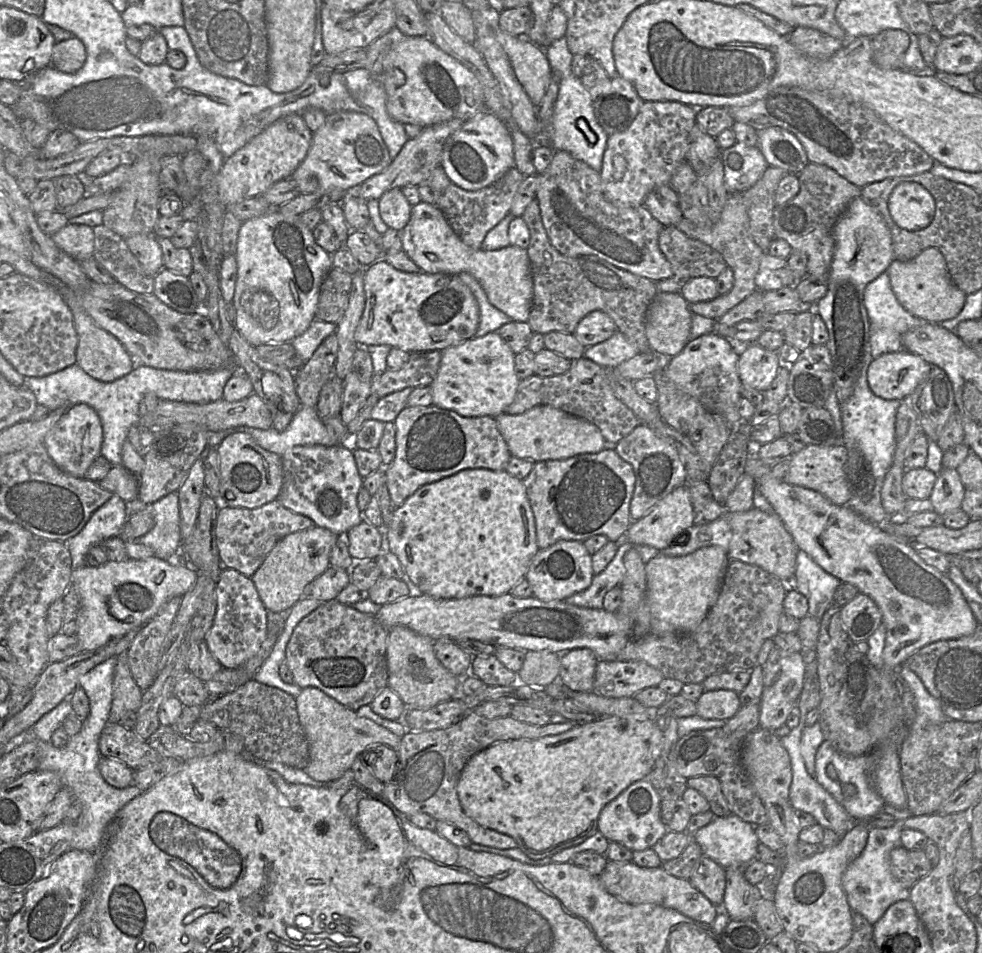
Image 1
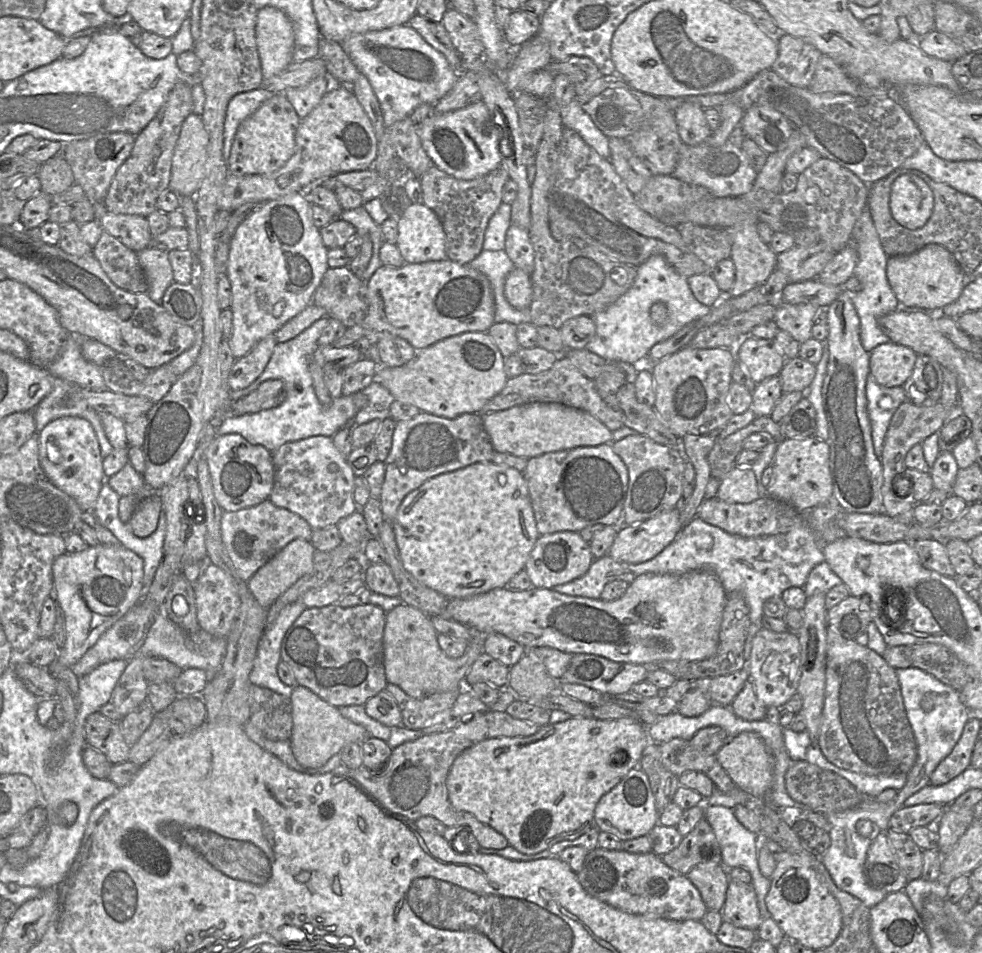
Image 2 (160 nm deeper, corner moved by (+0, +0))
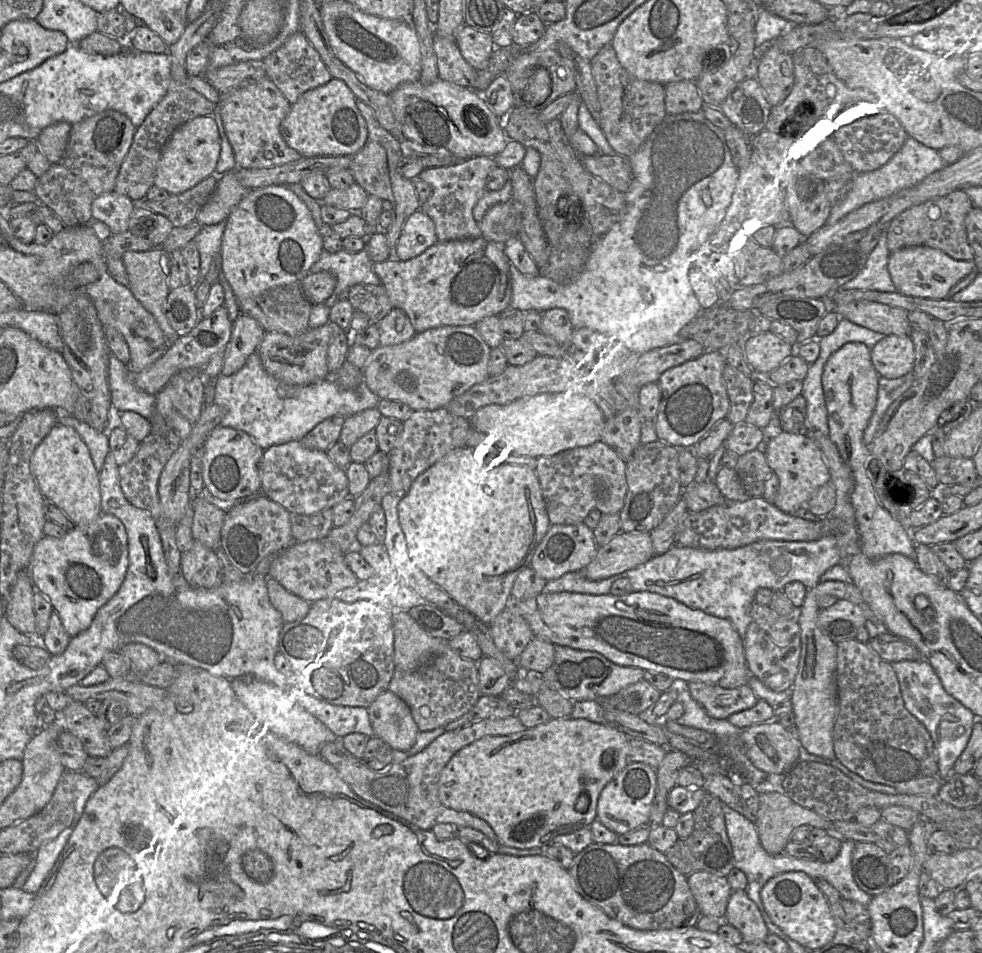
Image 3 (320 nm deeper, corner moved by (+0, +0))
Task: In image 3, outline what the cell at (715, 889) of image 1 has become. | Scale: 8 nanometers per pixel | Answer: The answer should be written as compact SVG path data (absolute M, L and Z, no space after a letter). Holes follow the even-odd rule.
M706 871L687 876L688 885L703 915L724 919L733 892L727 878Z

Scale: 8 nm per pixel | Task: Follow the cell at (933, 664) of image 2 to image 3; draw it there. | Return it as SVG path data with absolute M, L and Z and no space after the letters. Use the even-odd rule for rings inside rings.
M883 630L882 633L868 642L878 655L889 663L923 659L922 653L912 642L886 630Z

